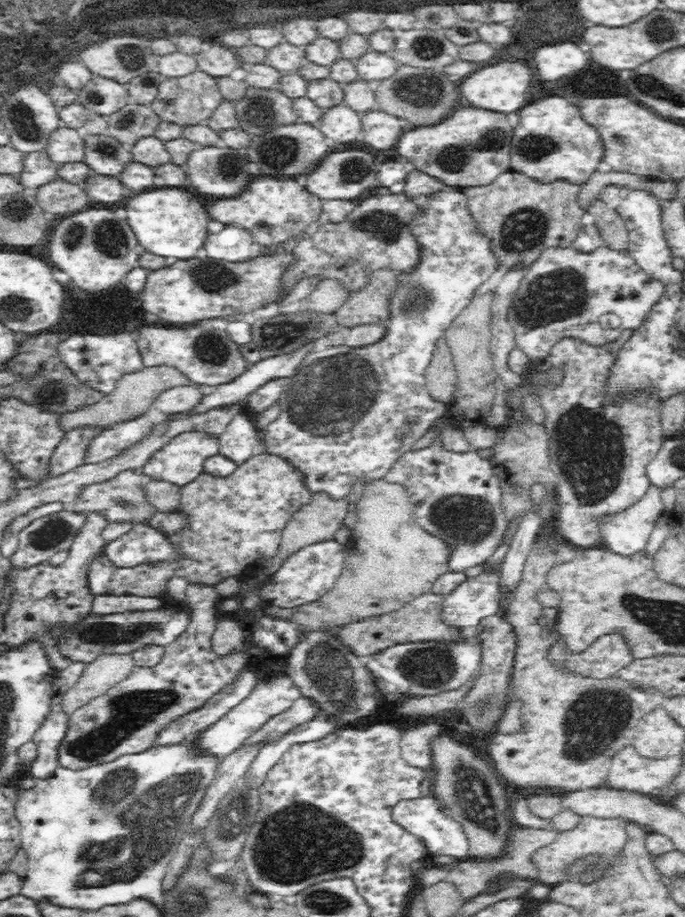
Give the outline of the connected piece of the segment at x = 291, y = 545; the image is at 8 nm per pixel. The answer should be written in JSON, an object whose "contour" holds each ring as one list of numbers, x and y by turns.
{"contour":[[318,492,315,493,312,502,301,506,301,509,296,511,295,517,292,518,291,522,288,522,278,552,270,558,270,562,268,562,268,564,274,568,272,574,278,572,278,569,286,562,287,558,295,555,305,546,332,540,335,537,335,533,341,528,341,524,344,523,348,503,349,500,344,500,344,502,333,502,325,493]]}

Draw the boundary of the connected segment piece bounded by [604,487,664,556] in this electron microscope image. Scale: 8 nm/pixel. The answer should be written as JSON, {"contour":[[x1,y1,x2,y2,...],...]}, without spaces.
{"contour":[[650,488,638,504,620,513,605,527,604,546,616,554,632,556,644,551,664,510,661,491]]}

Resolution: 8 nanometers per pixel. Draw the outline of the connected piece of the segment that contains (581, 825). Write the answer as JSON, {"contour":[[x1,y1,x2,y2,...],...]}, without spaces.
{"contour":[[583,816,575,828,556,833,554,841,532,854,530,861,537,872,533,883,544,884,551,889,570,881,580,885,600,884,614,873,632,840,629,823,624,819]]}

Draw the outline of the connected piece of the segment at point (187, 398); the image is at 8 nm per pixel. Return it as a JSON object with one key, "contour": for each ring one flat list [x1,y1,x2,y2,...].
{"contour":[[177,386,161,392,151,406,164,414,186,413,198,404,203,394,201,387]]}

